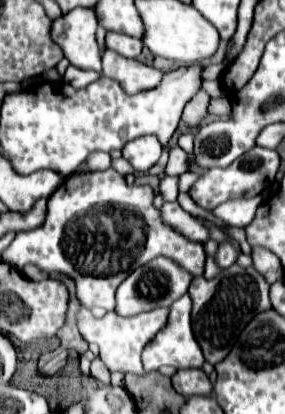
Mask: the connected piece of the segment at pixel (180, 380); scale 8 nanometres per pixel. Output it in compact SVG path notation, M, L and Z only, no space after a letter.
M179 370L171 380L173 380L173 388L185 398L211 396L213 392L211 382L203 370Z

